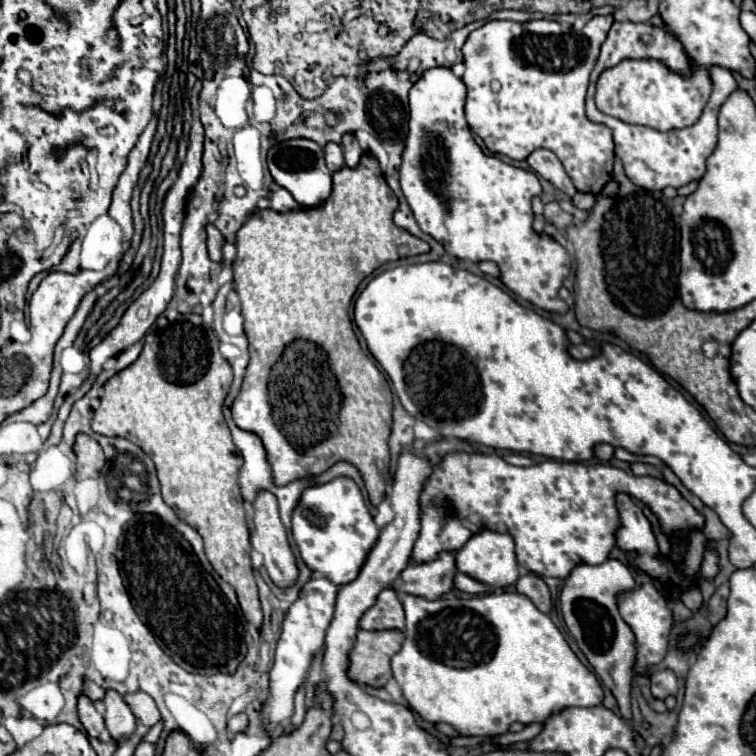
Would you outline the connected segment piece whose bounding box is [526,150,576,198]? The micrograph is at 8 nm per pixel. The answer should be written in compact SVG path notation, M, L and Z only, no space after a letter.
M534 150L526 162L530 164L530 168L540 176L546 178L548 182L552 182L558 190L562 190L564 194L568 194L570 198L576 194L576 188L572 184L572 180L568 178L562 162L556 158L556 154L552 154L550 150Z

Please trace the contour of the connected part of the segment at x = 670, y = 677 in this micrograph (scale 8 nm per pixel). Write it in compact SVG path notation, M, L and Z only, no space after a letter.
M660 670L660 672L654 672L650 676L652 680L652 694L654 698L658 700L664 700L666 696L674 696L676 690L678 690L678 684L676 684L676 676L672 670Z

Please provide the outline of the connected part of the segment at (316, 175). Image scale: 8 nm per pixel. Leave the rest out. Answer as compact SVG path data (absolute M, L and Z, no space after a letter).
M292 138L286 142L278 142L278 146L272 146L268 150L268 168L276 184L290 190L290 194L300 206L320 206L332 194L332 172L326 168L324 152L314 140Z

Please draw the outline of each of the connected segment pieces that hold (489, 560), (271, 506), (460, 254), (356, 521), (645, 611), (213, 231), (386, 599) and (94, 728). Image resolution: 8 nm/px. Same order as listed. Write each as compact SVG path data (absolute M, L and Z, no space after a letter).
M492 530L474 534L474 538L470 538L470 542L466 542L466 546L462 546L462 550L458 550L456 566L462 574L468 574L492 588L506 588L510 584L516 584L516 580L520 576L512 538L508 534L498 534Z
M260 490L254 504L252 504L252 532L250 532L250 542L252 542L252 548L256 552L262 554L264 558L264 566L270 574L270 578L278 584L278 586L292 586L296 582L296 576L298 576L298 568L296 568L296 560L294 560L294 554L290 550L290 544L288 544L288 538L286 538L286 528L278 516L278 500L272 492L268 490Z
M436 66L422 74L422 78L410 90L410 130L402 152L400 184L410 204L410 210L422 232L442 242L452 258L480 264L484 260L496 262L504 286L530 302L532 306L548 312L566 314L568 304L560 298L558 290L562 280L570 274L570 254L554 240L540 236L532 230L532 198L542 194L540 180L534 172L502 162L500 158L486 154L474 140L470 126L464 118L466 84L452 68Z
M340 476L332 482L304 488L292 512L292 536L304 564L312 572L324 574L332 584L342 586L358 576L368 550L380 536L380 528L374 524L358 484Z
M644 584L644 586L636 588L630 594L622 594L618 598L618 608L620 608L620 614L626 620L626 624L636 634L638 652L636 652L636 668L634 670L638 674L644 674L646 666L658 664L664 658L664 654L666 654L668 634L670 634L670 628L672 628L672 614L666 608L666 600L662 598L662 594L650 584Z
M208 224L208 226L206 226L206 232L208 232L208 254L210 254L210 260L220 262L220 260L222 260L224 236L220 234L220 230L218 230L214 224Z
M386 586L376 604L362 616L360 628L364 630L400 630L404 628L404 608L398 598L398 592L392 586Z
M86 694L78 696L78 714L80 714L80 722L86 728L86 732L90 736L100 736L100 732L104 728L104 718Z

